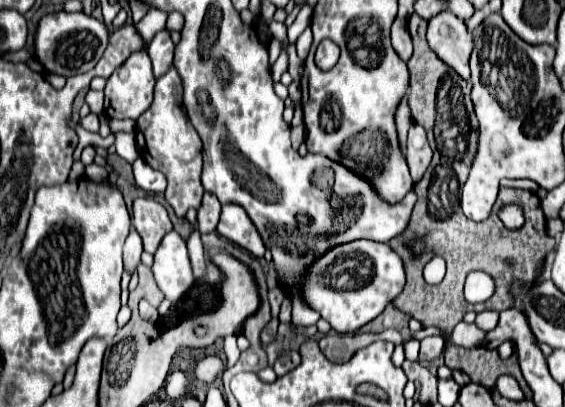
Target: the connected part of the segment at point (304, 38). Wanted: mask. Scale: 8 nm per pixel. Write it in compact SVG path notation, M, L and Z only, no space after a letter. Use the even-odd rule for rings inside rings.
M306 28L306 30L298 36L298 40L296 40L297 54L302 58L302 60L308 56L310 44L312 44L312 30L310 30L310 28Z

